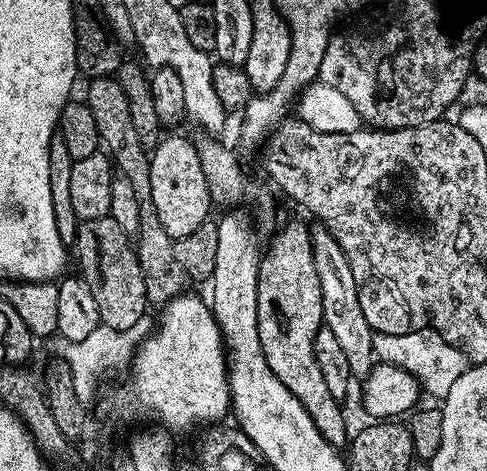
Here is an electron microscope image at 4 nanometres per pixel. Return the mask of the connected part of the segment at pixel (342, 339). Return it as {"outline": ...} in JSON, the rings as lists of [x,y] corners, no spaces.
{"outline":[[[319,221],[309,224],[312,241],[312,257],[316,261],[316,274],[320,276],[320,293],[322,294],[322,321],[324,326],[332,329],[336,341],[344,348],[348,357],[350,374],[355,380],[365,380],[367,373],[374,368],[375,332],[371,331],[368,321],[364,321],[364,309],[360,309],[358,286],[352,277],[352,265],[348,265],[348,257],[344,249],[336,241],[329,229]]]}

